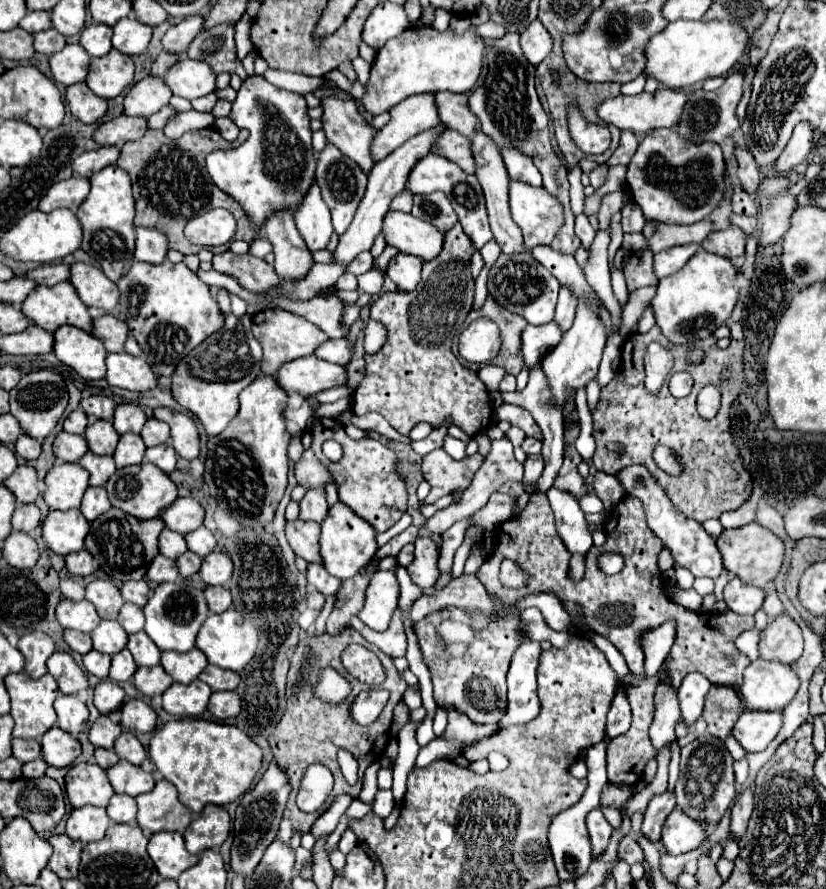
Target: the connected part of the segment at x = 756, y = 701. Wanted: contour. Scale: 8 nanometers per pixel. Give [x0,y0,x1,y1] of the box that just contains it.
[742,660,800,710]

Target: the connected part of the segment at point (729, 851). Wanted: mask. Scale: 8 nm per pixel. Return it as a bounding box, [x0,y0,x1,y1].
[722,836,738,862]

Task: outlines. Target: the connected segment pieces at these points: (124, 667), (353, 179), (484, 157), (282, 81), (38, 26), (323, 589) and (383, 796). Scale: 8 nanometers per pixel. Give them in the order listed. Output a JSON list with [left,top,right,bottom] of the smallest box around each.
[[110,650,138,682],[316,144,366,234],[472,130,530,254],[263,68,322,94],[20,12,52,34],[306,564,342,596],[372,790,396,820]]

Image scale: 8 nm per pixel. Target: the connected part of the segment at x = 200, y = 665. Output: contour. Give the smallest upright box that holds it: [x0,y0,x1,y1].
[162,648,208,684]

